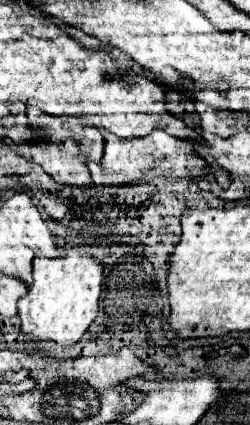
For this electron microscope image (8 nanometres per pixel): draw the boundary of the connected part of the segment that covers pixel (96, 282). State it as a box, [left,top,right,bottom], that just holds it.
[18,246,102,344]

